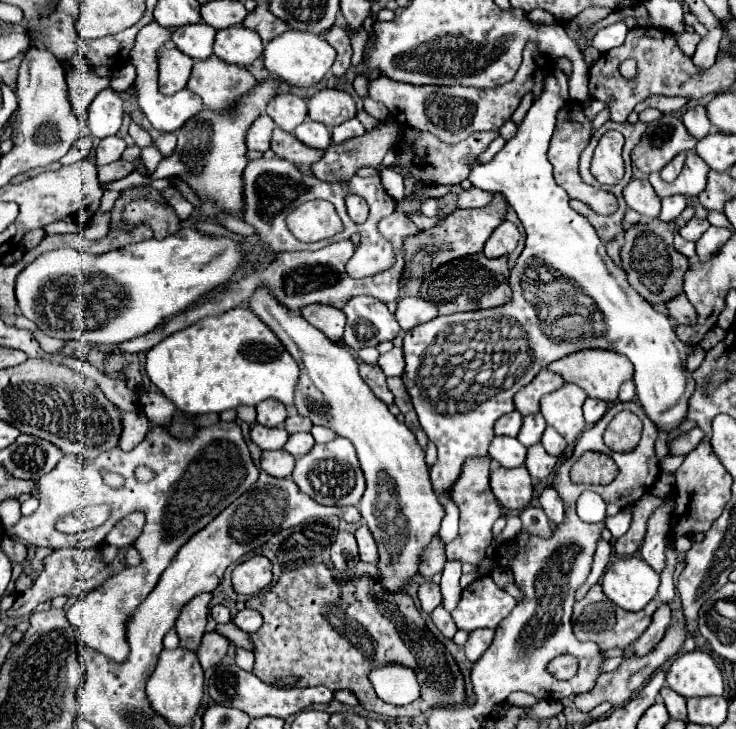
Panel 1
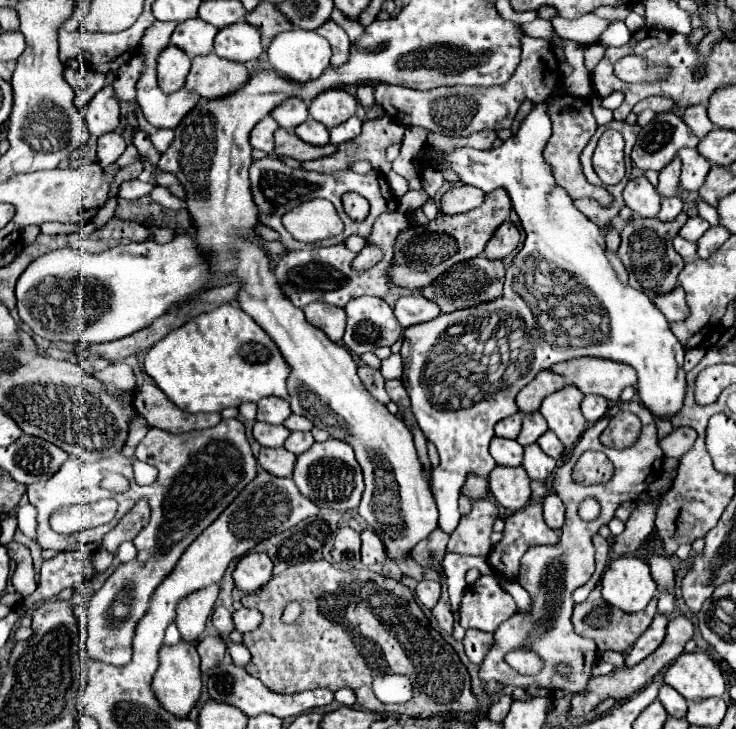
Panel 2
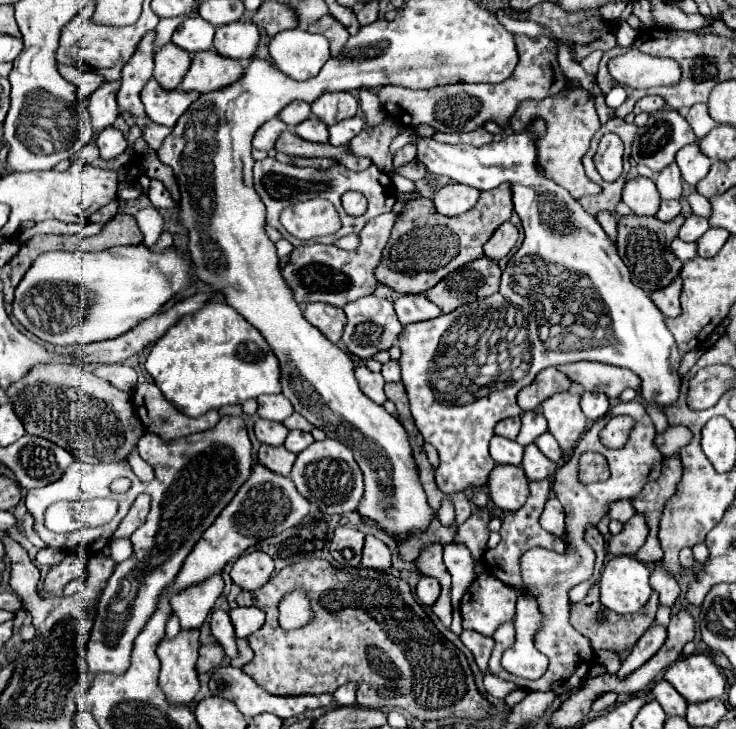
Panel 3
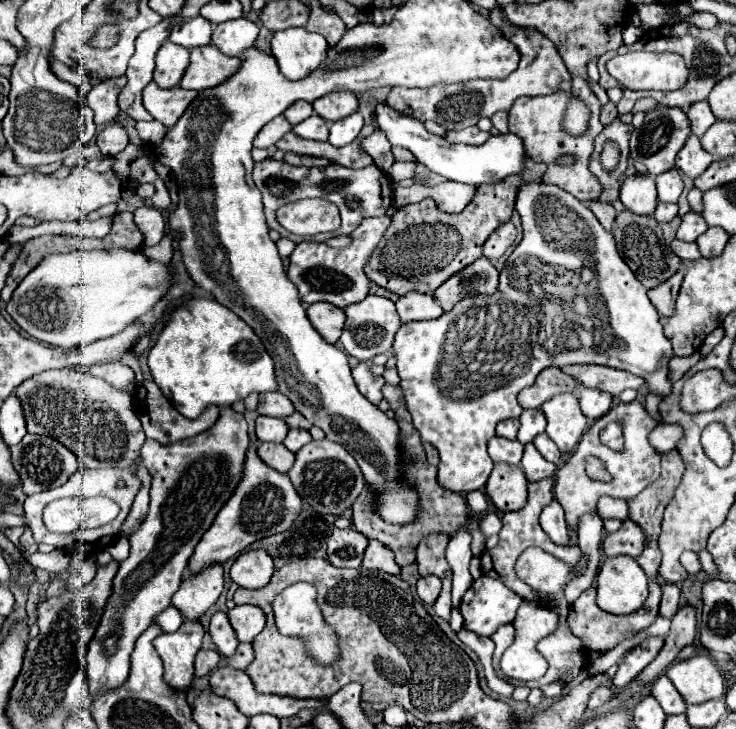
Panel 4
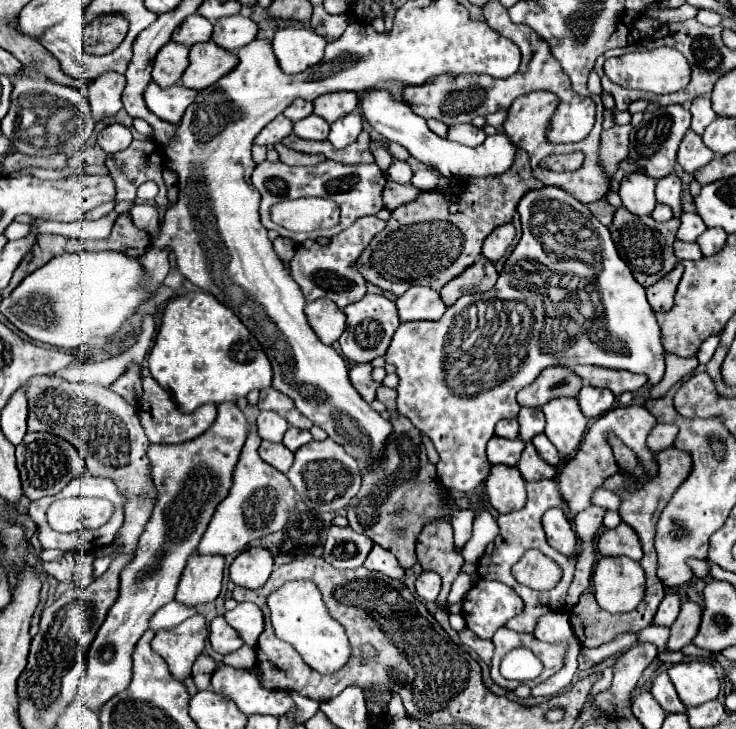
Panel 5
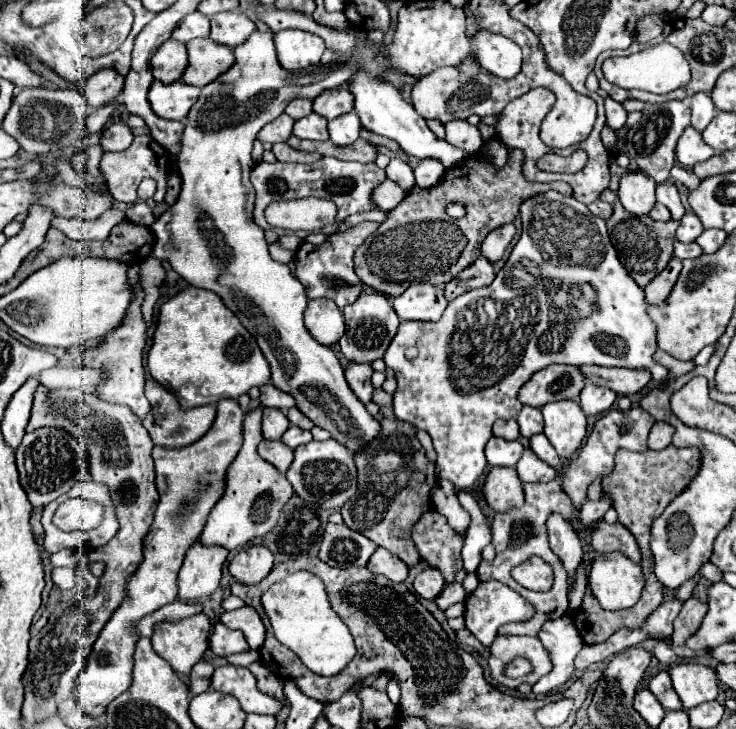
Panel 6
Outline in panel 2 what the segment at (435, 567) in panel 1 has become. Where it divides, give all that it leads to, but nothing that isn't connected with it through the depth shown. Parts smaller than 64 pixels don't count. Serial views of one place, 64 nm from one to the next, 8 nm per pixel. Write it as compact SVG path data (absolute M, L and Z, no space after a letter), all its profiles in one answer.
M436 528L426 540L418 542L412 550L410 550L410 558L414 558L420 566L428 566L434 558L444 558L444 552L446 552L446 544L448 544L450 536L446 532L442 532L440 528Z

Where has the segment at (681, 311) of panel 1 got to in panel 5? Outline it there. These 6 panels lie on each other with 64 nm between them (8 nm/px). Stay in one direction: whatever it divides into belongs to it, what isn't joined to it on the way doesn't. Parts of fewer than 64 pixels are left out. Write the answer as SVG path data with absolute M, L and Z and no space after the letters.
M676 264L676 268L672 272L668 272L662 280L658 280L658 284L652 284L646 288L648 294L648 302L650 306L658 312L658 310L668 310L672 308L672 298L676 292L676 286L680 282L682 276L682 264Z

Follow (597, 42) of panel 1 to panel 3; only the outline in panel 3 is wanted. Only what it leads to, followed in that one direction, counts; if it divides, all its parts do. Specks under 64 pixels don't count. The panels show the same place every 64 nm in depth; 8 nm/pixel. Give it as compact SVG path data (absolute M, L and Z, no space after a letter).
M626 22L616 24L616 38L618 38L618 46L626 46L626 48L630 48L630 46L634 44L636 36L638 36L638 30L634 30L632 26L628 26Z

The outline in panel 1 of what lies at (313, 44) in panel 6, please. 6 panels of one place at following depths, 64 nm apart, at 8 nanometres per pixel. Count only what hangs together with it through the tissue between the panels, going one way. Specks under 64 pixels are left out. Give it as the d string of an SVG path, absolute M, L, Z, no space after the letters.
M288 30L276 40L270 40L268 46L264 48L264 66L268 68L270 74L278 76L280 80L298 88L308 88L318 84L326 76L334 62L334 56L336 56L334 48L322 36L316 36L312 32Z

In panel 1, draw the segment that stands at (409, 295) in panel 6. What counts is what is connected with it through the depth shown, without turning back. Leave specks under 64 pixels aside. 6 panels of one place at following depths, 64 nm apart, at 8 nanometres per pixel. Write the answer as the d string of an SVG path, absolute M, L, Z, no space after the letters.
M406 296L398 300L398 308L396 308L396 320L400 324L400 328L406 332L418 324L430 322L432 318L438 316L438 308L436 304L422 300L420 296Z

